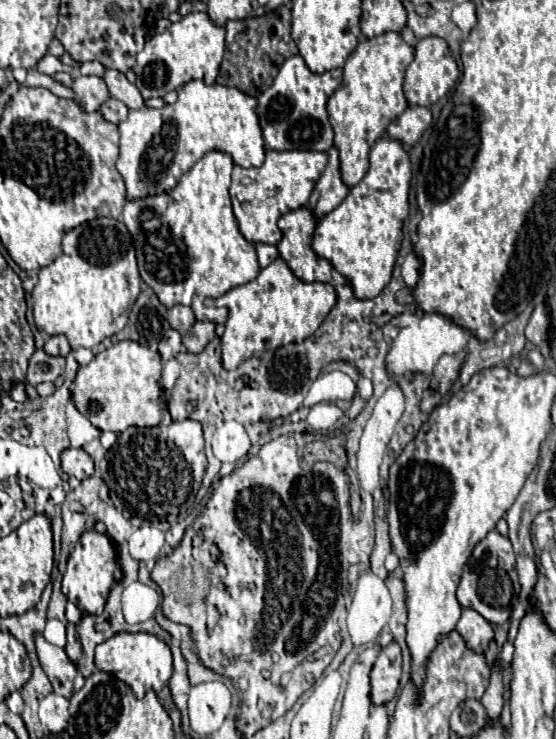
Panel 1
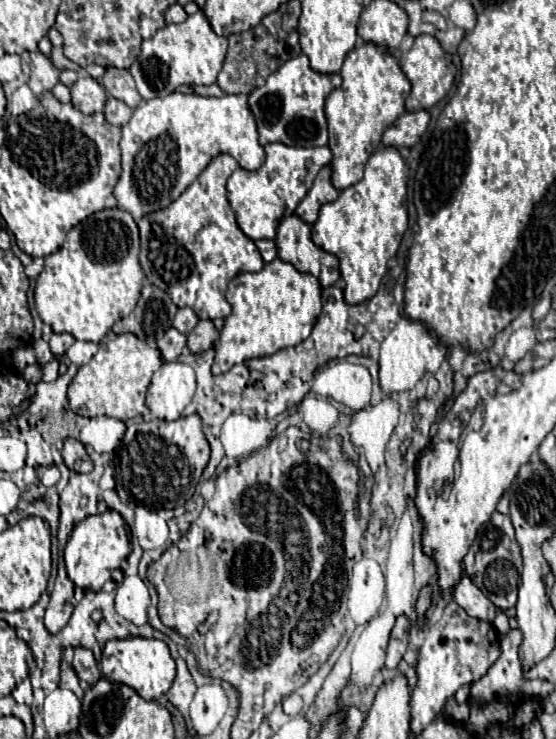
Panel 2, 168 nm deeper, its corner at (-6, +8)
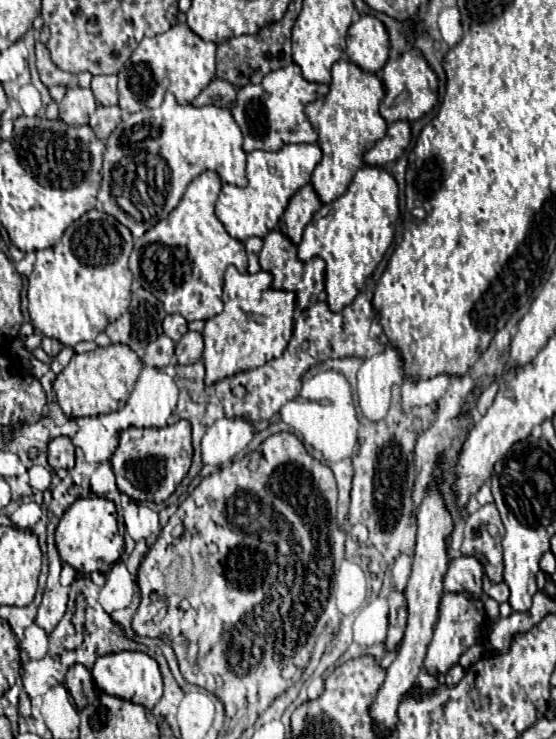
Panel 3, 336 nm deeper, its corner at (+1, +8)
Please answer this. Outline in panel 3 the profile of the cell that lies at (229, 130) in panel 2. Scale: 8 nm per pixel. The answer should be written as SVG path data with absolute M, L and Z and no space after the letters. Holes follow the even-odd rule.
M166 92L158 108L144 108L130 114L106 140L102 184L96 198L106 214L124 224L134 238L140 238L164 220L180 204L186 186L208 170L216 172L224 184L240 188L248 184L246 152L242 150L238 124L226 108L180 106L176 98Z

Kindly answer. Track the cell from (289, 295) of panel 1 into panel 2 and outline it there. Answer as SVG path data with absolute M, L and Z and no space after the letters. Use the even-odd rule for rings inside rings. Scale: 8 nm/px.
M281 258L265 264L261 272L235 276L227 288L227 302L233 310L225 318L219 344L215 344L213 374L223 374L243 360L271 356L277 350L297 346L309 338L321 314L321 292L321 284L313 274L301 274Z

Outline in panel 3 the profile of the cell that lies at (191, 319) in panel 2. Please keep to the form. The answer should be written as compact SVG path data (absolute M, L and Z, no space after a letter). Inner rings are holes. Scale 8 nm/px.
M170 314L164 318L164 334L168 338L172 338L174 342L178 342L184 334L188 332L188 324L182 316L176 316L176 314Z

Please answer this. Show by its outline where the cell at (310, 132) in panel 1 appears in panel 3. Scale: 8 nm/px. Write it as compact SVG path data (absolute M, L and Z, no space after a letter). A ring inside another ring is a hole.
M296 64L270 72L260 84L248 84L238 92L238 102L232 108L236 124L242 128L244 150L280 150L288 144L316 144L318 134L304 116L304 106L318 98L318 84L302 78Z

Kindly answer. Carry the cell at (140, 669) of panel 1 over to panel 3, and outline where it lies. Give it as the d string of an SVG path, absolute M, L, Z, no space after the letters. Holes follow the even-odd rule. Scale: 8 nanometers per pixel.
M120 652L120 654L112 654L112 656L102 656L100 660L96 660L96 664L92 668L92 678L94 678L96 688L102 690L104 694L140 704L146 710L152 710L162 698L160 668L158 668L156 660L144 652Z

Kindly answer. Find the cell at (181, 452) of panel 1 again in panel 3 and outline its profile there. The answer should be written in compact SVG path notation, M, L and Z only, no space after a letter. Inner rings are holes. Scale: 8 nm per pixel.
M180 420L164 428L128 428L112 456L116 484L136 502L164 502L186 476L192 462L190 422Z

